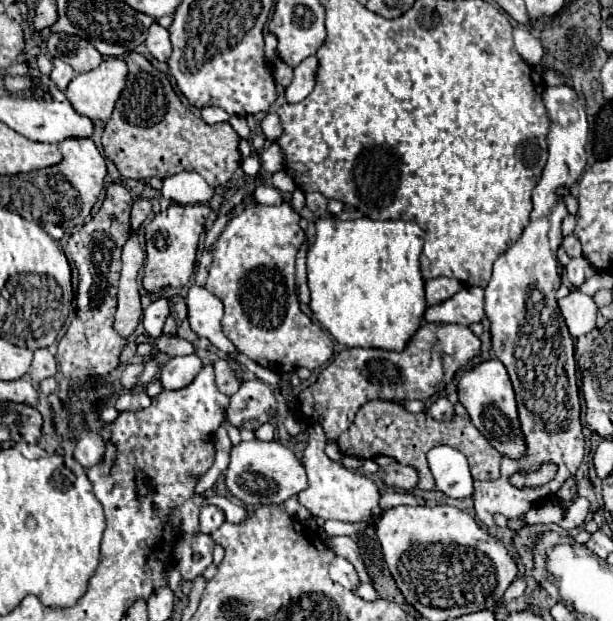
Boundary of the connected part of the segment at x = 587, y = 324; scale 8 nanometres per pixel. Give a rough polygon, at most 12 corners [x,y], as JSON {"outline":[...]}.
{"outline":[[573,288],[559,300],[569,332],[577,338],[595,328],[597,304]]}

